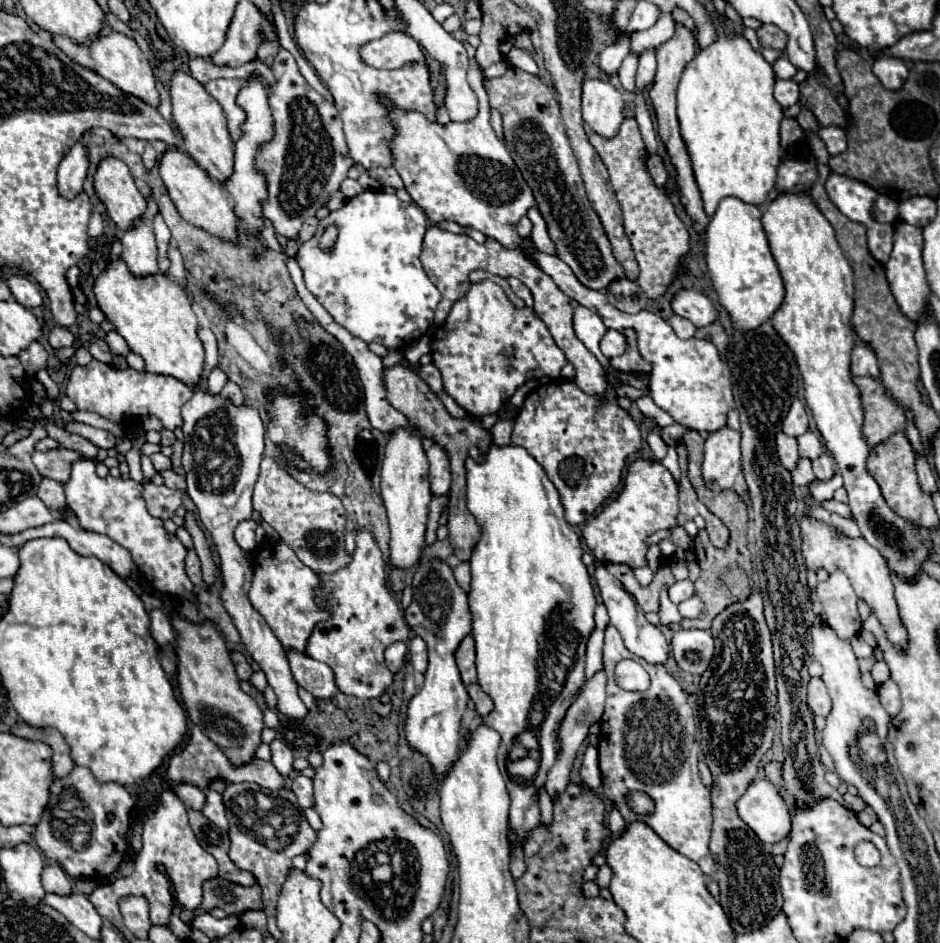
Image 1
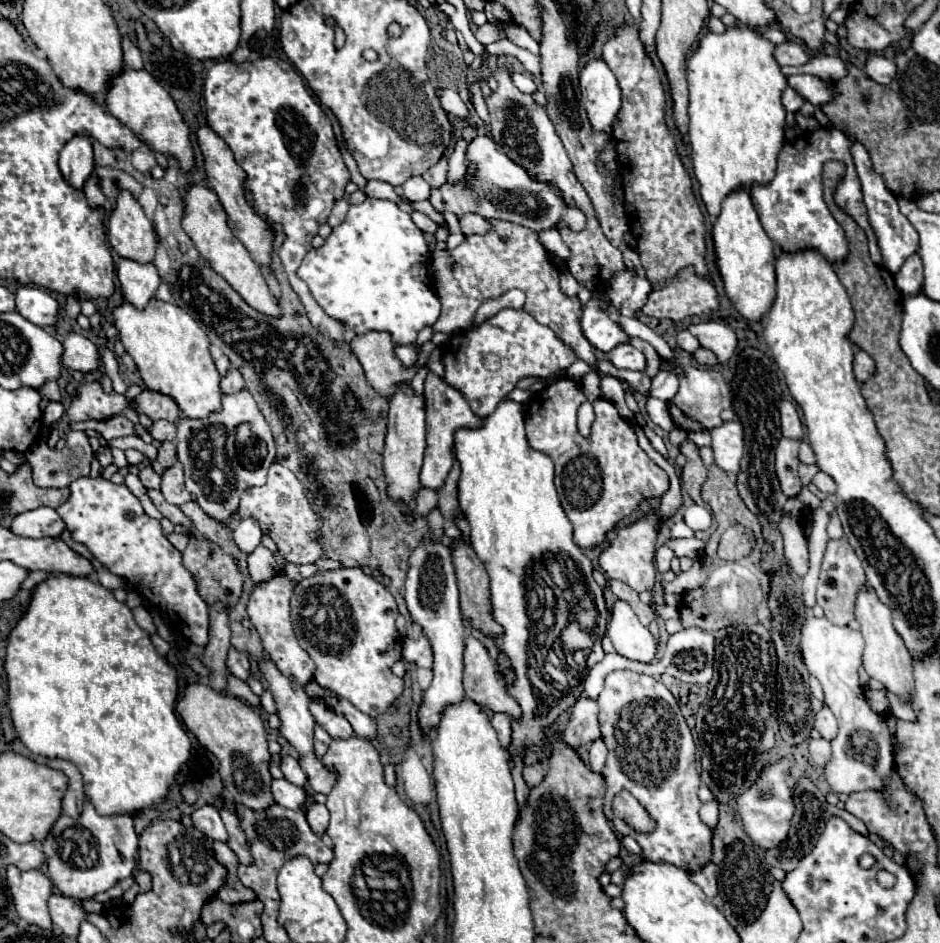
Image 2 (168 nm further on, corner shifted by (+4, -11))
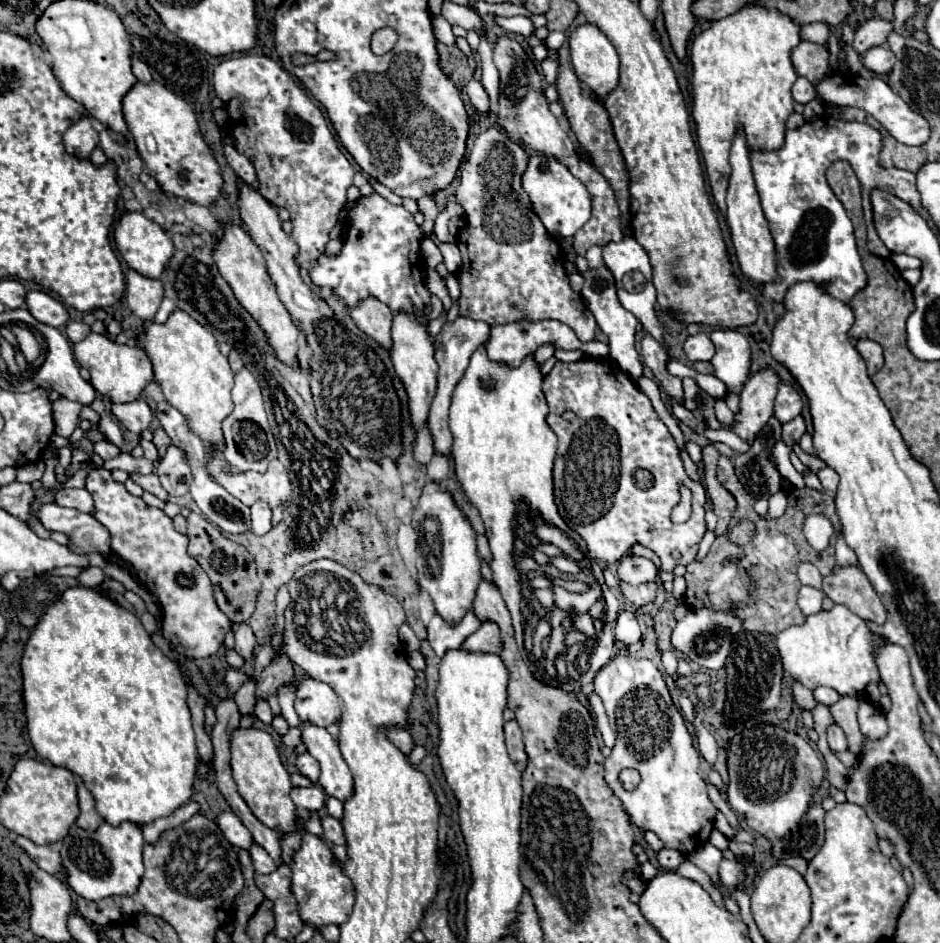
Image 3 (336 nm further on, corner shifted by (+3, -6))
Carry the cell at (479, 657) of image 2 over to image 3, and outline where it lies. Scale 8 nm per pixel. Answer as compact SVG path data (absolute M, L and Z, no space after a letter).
M492 621L482 623L482 627L464 641L462 649L466 649L466 651L500 653L500 649L502 649L502 637L500 637L498 625L492 623Z

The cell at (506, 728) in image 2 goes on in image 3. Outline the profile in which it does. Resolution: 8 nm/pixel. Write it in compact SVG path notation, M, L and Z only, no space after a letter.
M516 719L508 721L504 725L504 733L506 733L506 747L508 747L508 753L510 753L510 759L514 761L518 771L524 771L528 757L526 757L524 743L522 743L522 731L520 731Z

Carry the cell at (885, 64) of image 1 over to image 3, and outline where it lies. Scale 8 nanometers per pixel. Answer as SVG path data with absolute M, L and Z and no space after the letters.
M872 47L862 55L862 61L864 61L864 67L868 67L870 71L874 71L878 75L886 75L892 71L896 57L886 47Z

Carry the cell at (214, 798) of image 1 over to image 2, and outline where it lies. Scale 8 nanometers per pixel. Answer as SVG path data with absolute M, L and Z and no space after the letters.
M223 806L223 808L219 810L219 816L223 818L223 824L227 826L227 834L229 834L227 846L237 854L237 858L239 858L241 864L251 864L253 858L249 856L249 846L247 846L247 840L245 840L243 830L241 830L239 824L237 824L235 814L231 814L231 812Z

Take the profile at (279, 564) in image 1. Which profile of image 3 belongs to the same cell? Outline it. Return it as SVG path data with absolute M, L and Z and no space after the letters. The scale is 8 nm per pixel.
M306 677L296 691L296 713L302 721L316 727L328 727L330 723L340 721L340 703L326 683Z

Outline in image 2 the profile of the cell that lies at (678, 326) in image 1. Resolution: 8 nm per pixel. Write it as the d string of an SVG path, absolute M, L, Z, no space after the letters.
M681 330L677 334L677 346L681 346L683 350L687 350L687 352L693 354L699 348L699 340L695 336L691 336L687 330Z

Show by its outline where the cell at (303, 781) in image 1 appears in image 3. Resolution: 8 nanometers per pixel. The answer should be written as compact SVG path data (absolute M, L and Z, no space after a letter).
M322 817L322 825L324 825L324 837L334 843L334 845L346 845L344 841L344 827L340 825L338 819L334 817Z

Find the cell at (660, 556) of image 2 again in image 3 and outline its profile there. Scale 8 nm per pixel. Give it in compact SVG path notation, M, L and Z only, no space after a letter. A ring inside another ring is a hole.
M584 357L576 363L556 361L552 371L544 377L542 391L550 405L548 425L558 435L560 443L554 463L554 497L558 513L566 525L586 541L590 557L614 565L628 555L636 543L640 543L660 557L662 571L674 571L678 563L688 565L696 557L702 535L706 533L706 489L702 483L692 481L686 475L680 449L668 427L656 415L650 399L616 363L608 359L610 357ZM566 411L572 411L576 417L572 421L564 421L562 413ZM678 481L686 483L692 491L692 515L682 525L670 521L672 509L680 503ZM674 553L680 557L676 559Z

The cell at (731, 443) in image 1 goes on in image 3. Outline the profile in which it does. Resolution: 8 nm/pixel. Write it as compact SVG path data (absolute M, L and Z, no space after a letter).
M770 367L756 371L748 379L740 399L740 413L736 415L736 423L732 427L734 433L738 433L748 441L756 437L756 433L774 415L774 399L778 383L780 377Z

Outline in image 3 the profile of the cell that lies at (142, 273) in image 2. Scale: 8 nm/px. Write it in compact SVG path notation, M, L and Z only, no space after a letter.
M134 269L126 275L126 301L130 311L140 317L142 321L152 321L160 301L164 297L162 283L158 279L148 279Z

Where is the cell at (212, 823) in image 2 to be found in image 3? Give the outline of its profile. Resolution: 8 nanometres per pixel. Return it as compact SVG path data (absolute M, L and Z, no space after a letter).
M222 813L222 815L218 817L218 825L220 825L220 829L224 831L224 837L226 837L232 845L236 845L236 847L240 847L240 849L250 849L250 847L252 847L252 843L254 843L252 833L244 827L244 823L242 823L234 813Z

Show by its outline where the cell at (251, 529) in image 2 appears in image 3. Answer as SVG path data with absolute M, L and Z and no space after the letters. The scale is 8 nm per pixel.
M256 501L252 505L252 533L264 535L272 529L272 509L264 501Z

